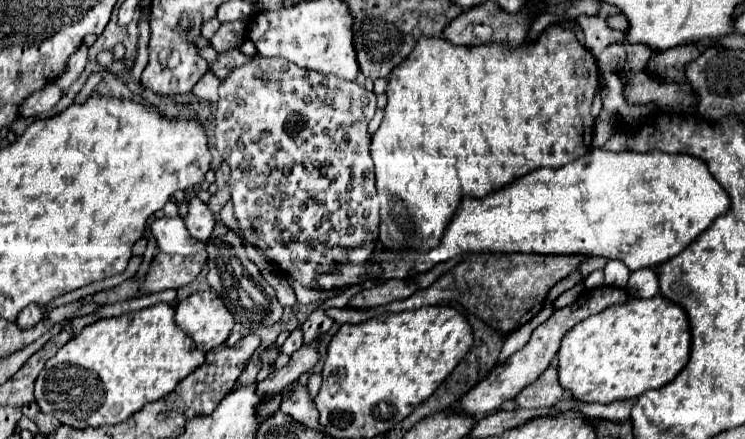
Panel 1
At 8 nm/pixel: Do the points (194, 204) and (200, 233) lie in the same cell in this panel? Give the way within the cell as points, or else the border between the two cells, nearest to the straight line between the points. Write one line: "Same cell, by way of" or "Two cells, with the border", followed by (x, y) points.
Same cell, by way of (206, 229)

